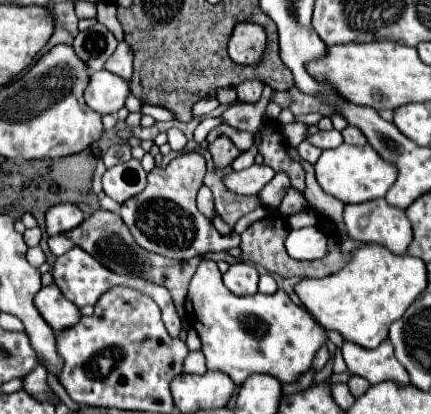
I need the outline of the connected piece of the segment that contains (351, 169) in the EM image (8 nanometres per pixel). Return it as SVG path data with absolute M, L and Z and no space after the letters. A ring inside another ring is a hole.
M343 143L335 149L325 149L321 153L319 161L315 163L315 175L325 193L349 205L349 203L363 203L363 201L385 197L385 193L397 179L397 169L385 163L371 145L351 147Z

